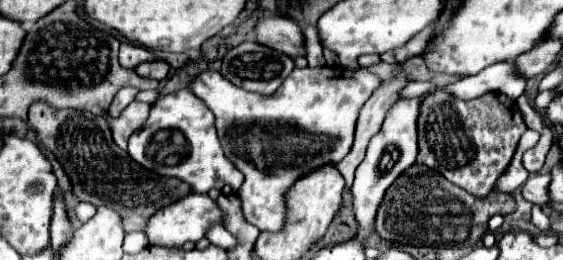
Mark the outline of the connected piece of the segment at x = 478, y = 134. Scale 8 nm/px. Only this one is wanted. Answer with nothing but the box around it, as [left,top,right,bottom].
[418,91,526,195]

